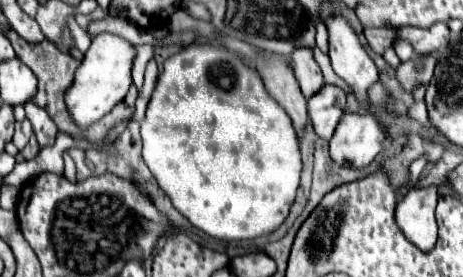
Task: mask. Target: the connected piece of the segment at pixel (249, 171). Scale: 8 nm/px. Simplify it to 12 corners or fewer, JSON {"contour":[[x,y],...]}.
{"contour":[[225,47],[165,61],[143,159],[195,227],[241,241],[295,201],[301,153]]}

